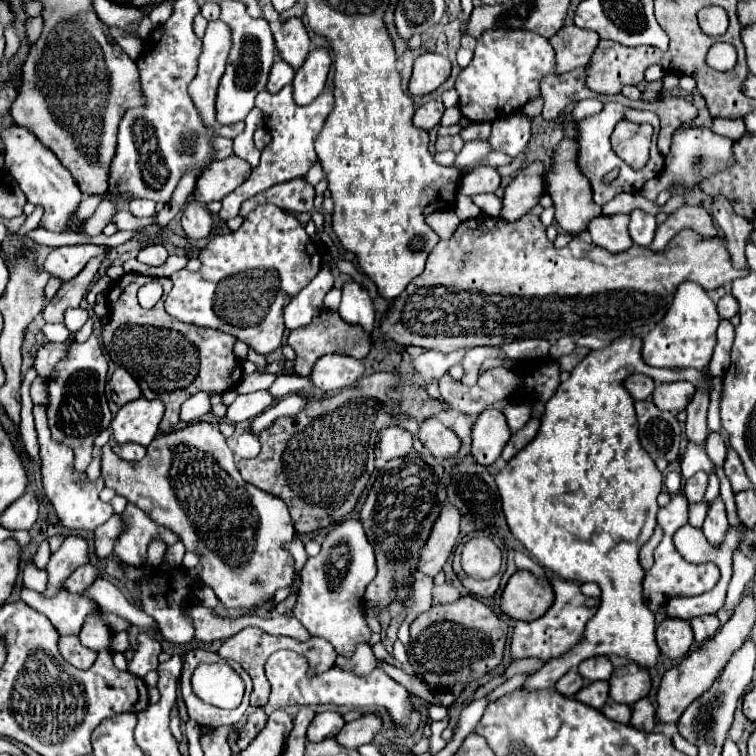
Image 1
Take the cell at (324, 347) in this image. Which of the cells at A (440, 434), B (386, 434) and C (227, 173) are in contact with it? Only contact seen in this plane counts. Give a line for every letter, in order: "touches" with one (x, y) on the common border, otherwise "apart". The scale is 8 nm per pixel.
A: apart
B: apart
C: apart

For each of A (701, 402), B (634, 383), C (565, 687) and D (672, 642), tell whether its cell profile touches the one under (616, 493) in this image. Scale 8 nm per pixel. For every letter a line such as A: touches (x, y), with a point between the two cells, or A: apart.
A: touches (703, 389)
B: touches (636, 373)
C: touches (563, 675)
D: touches (655, 640)

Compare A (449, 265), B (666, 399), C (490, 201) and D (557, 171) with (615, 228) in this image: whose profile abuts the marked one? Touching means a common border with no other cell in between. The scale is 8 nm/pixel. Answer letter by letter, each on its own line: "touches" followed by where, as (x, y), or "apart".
A: touches (607, 249)
B: apart
C: apart
D: touches (590, 222)

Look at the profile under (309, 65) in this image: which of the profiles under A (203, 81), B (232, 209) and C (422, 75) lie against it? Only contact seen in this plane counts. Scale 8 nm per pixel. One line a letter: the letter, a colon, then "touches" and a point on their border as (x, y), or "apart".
A: apart
B: touches (307, 103)
C: apart

